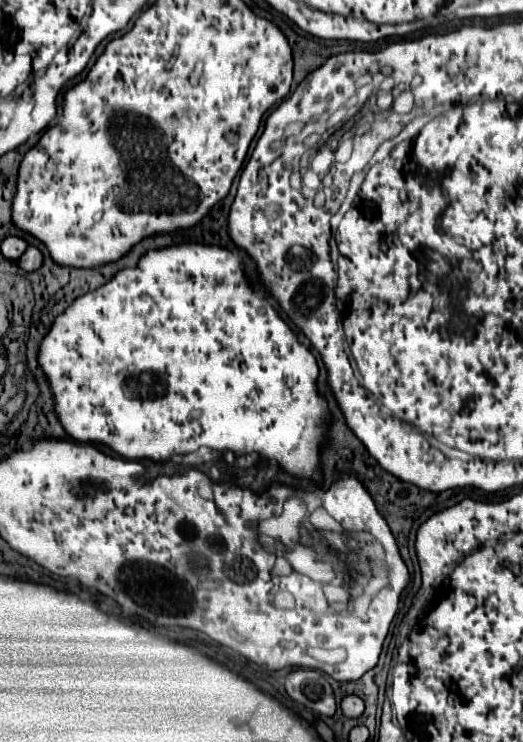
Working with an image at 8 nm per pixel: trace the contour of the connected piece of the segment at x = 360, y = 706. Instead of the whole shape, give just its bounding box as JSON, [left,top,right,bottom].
[340,695,364,719]

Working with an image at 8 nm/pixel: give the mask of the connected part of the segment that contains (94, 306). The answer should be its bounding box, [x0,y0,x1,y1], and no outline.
[38,245,328,481]

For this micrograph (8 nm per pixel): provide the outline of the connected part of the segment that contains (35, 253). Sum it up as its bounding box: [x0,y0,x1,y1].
[18,247,42,273]

